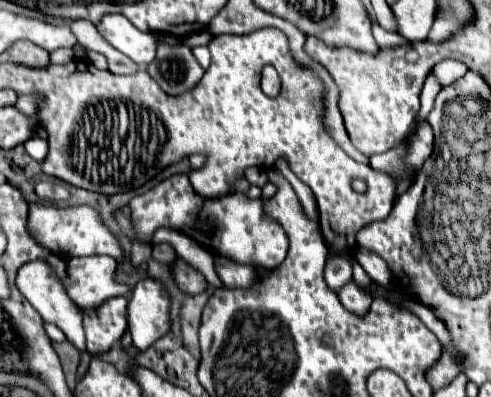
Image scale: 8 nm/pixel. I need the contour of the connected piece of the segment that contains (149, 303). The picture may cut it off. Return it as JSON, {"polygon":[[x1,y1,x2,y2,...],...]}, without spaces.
{"polygon":[[142,279,128,301,128,321,132,329,132,343,138,351,146,351,156,339,170,329,168,293,160,281]]}

